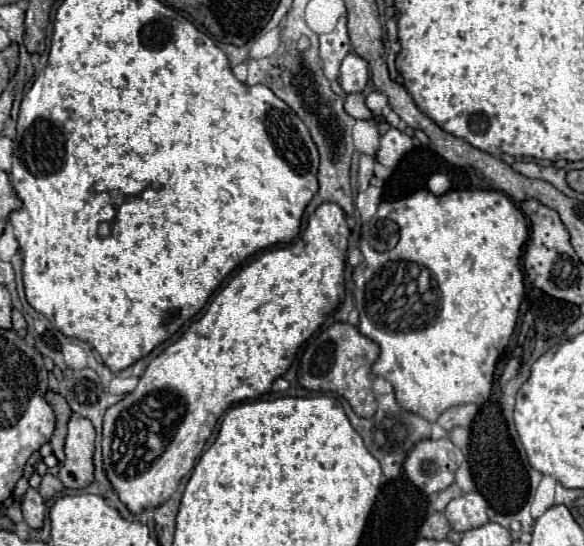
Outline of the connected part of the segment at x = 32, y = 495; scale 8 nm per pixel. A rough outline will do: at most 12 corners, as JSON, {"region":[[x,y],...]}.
{"region":[[38,490],[22,496],[22,514],[30,528],[42,528],[46,510]]}

